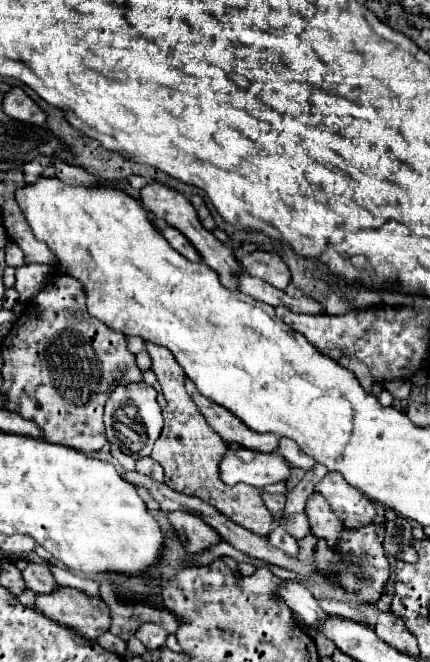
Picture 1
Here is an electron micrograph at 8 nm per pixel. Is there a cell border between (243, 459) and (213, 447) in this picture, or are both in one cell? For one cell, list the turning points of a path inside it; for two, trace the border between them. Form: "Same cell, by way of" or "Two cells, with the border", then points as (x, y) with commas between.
Two cells, with the border (228, 449), (219, 462), (221, 480), (227, 486), (236, 486), (243, 483), (262, 489)

